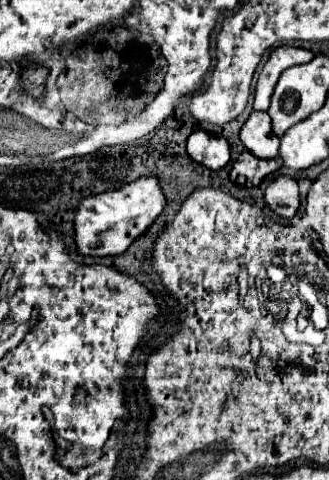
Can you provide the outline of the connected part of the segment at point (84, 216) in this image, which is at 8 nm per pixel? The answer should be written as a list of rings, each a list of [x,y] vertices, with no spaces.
[[[142,177],[136,183],[124,185],[122,189],[100,193],[98,197],[86,197],[80,201],[74,215],[74,233],[76,233],[76,251],[78,255],[106,257],[124,253],[130,243],[142,235],[148,225],[162,213],[166,207],[164,193],[156,177]]]

